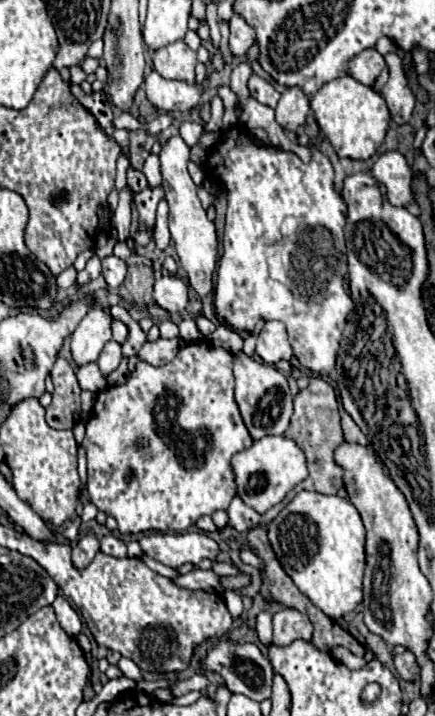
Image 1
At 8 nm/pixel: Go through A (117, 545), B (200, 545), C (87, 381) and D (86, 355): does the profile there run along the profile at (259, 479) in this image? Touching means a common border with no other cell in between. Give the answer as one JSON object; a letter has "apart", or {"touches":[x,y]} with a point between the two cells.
{"A":"apart","B":"apart","C":"apart","D":"apart"}

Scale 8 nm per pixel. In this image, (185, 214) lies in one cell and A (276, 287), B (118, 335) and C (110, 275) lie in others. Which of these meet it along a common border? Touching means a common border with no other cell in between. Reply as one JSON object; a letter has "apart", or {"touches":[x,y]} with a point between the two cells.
{"A":{"touches":[218,264]},"B":"apart","C":"apart"}

